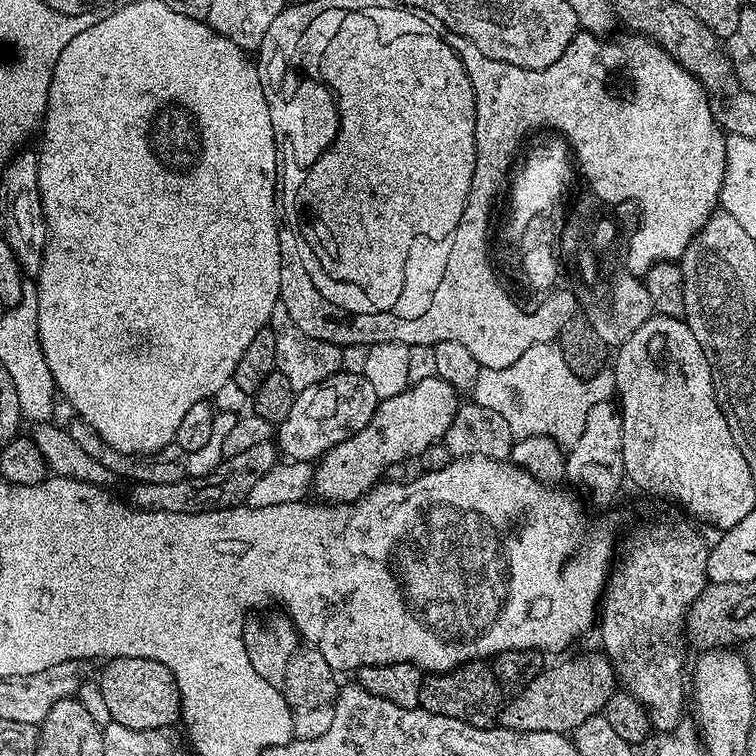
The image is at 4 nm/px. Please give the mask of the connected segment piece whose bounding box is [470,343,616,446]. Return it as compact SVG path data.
M551 343L530 346L522 358L512 360L504 368L481 368L470 396L475 403L486 406L486 410L502 414L513 437L549 436L561 446L571 446L582 438L586 414L598 402L612 400L615 390L615 371L605 370L585 378L568 365L563 351Z

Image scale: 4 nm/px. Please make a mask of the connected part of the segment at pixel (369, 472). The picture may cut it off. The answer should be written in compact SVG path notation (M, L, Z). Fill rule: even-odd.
M428 374L425 380L409 383L402 394L379 401L374 418L358 434L346 438L321 456L314 468L311 487L321 501L330 504L348 504L351 500L365 496L371 488L381 483L384 464L400 464L403 460L415 461L430 445L443 441L454 414L462 400L450 386L435 374Z

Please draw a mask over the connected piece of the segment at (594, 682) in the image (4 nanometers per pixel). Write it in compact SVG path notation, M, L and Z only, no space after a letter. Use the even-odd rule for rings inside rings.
M603 654L584 656L581 660L568 660L565 664L545 667L529 684L523 685L512 701L501 707L499 727L515 732L571 733L586 718L603 713L606 702L617 691L615 668Z

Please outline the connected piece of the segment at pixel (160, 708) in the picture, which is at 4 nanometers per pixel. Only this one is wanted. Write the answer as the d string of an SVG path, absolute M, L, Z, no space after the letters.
M117 656L105 664L108 665L98 677L98 683L113 724L130 726L130 730L171 729L172 723L181 719L180 691L174 682L174 674L170 674L162 662L154 662L150 658Z

